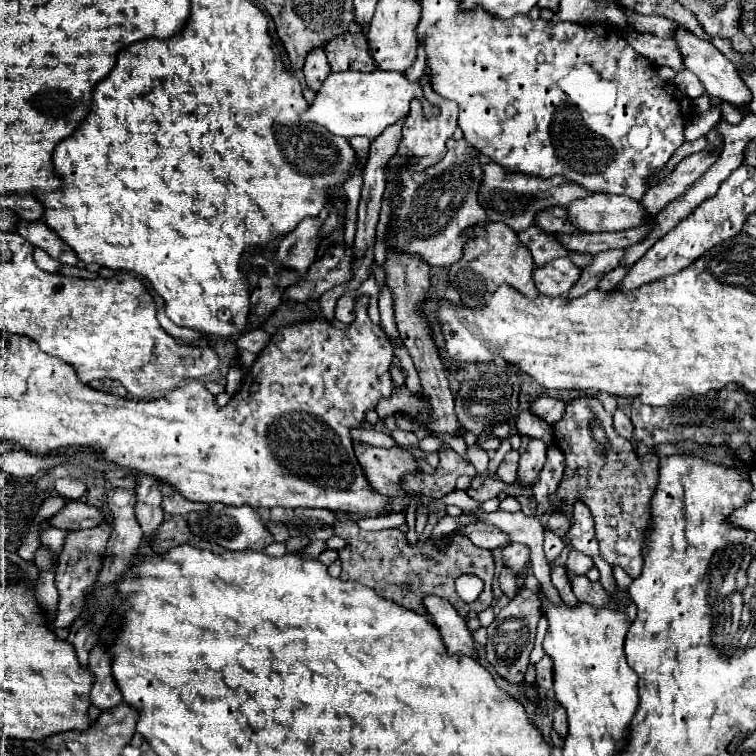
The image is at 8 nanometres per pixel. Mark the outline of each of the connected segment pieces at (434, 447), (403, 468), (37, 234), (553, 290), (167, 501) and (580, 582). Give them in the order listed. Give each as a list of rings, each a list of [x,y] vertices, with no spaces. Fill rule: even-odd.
[[[429,435],[422,439],[420,441],[420,445],[416,446],[415,448],[431,453],[437,452],[442,445],[443,441],[441,440],[441,438],[435,435]]]
[[[355,441],[355,455],[369,479],[369,485],[389,497],[405,497],[401,491],[401,475],[415,471],[415,457],[409,449],[381,449]]]
[[[19,221],[17,233],[25,237],[31,245],[43,249],[51,259],[57,259],[63,265],[77,265],[77,255],[71,247],[67,247],[55,231],[51,231],[43,221],[39,223],[29,223],[29,221]]]
[[[557,257],[553,263],[545,263],[545,267],[535,267],[533,281],[539,293],[549,297],[565,295],[581,277],[581,267],[571,263],[571,259]]]
[[[173,493],[173,495],[167,495],[163,499],[163,511],[171,513],[171,515],[187,515],[191,511],[205,511],[205,503],[189,503],[189,499],[181,499],[181,495]]]
[[[569,575],[569,583],[573,587],[575,597],[581,603],[591,603],[593,607],[607,607],[613,605],[613,601],[609,599],[607,591],[603,589],[603,585],[599,581],[589,581],[587,575]]]

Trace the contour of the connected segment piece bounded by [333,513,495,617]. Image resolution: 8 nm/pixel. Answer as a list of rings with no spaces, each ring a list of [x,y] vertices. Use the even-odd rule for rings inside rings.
[[[335,513],[337,523],[335,523],[335,535],[343,537],[347,541],[345,549],[339,551],[339,559],[343,563],[343,581],[359,581],[361,585],[367,585],[375,589],[381,597],[391,599],[407,609],[413,609],[417,613],[425,613],[421,599],[425,595],[439,595],[447,599],[461,617],[467,617],[469,611],[485,611],[493,603],[493,593],[491,593],[491,581],[495,573],[495,563],[493,555],[489,549],[481,549],[463,535],[453,535],[451,545],[445,551],[435,549],[435,541],[427,543],[417,543],[415,547],[409,547],[407,537],[399,529],[383,529],[383,531],[361,531],[355,521],[351,521],[343,513]],[[459,575],[477,575],[483,579],[485,589],[475,599],[473,603],[465,603],[457,591],[455,591],[455,579]]]

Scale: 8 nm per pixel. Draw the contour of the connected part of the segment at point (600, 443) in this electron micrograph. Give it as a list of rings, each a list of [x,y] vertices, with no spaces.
[[[581,395],[565,403],[563,417],[553,423],[555,441],[567,457],[567,469],[557,493],[553,495],[553,509],[565,511],[571,519],[571,507],[581,497],[591,509],[601,555],[611,565],[621,565],[627,573],[641,573],[643,545],[651,519],[651,499],[659,479],[659,455],[647,453],[639,459],[631,443],[619,437],[613,429],[611,415],[593,395]]]

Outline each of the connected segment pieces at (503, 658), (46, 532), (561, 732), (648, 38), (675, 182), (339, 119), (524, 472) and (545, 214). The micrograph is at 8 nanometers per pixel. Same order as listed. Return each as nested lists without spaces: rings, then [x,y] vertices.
[[[529,575],[525,579],[525,587],[517,593],[517,597],[513,601],[509,601],[501,611],[499,615],[495,617],[495,621],[489,625],[487,633],[489,633],[489,639],[487,639],[487,645],[485,645],[485,659],[491,667],[495,667],[495,673],[513,683],[513,685],[519,685],[523,681],[523,675],[527,671],[527,665],[529,665],[529,653],[533,649],[533,641],[535,641],[535,629],[537,629],[537,623],[541,619],[541,611],[539,611],[539,599],[533,597],[539,589],[539,581]]]
[[[45,527],[45,529],[39,531],[39,545],[47,547],[47,549],[51,549],[59,555],[65,537],[67,537],[67,531],[61,531],[61,529],[55,529],[55,527]]]
[[[557,707],[555,713],[553,713],[553,729],[557,731],[559,737],[567,737],[567,715],[565,715],[565,709],[563,707]]]
[[[633,31],[627,35],[627,41],[637,53],[645,55],[645,59],[649,59],[651,63],[655,61],[655,65],[667,65],[673,71],[685,69],[681,63],[681,53],[677,51],[677,43],[673,39],[661,39],[655,35]]]
[[[721,151],[693,153],[685,157],[681,163],[677,163],[677,167],[661,183],[653,185],[641,199],[641,205],[649,211],[649,219],[653,219],[673,199],[681,197],[715,163],[719,153]]]
[[[375,69],[371,73],[361,71],[345,71],[335,73],[331,71],[321,89],[315,95],[315,101],[309,105],[309,109],[301,115],[301,121],[317,123],[325,129],[329,129],[333,135],[341,135],[345,139],[351,139],[355,135],[363,135],[369,139],[375,139],[383,133],[383,129],[391,123],[397,123],[401,117],[409,113],[411,99],[417,97],[423,103],[425,115],[437,115],[439,109],[433,107],[429,101],[425,101],[419,83],[409,81],[399,71],[381,71]]]
[[[533,439],[527,447],[527,451],[521,455],[519,459],[519,471],[517,471],[517,481],[523,487],[531,487],[531,483],[535,483],[543,463],[545,463],[545,451],[547,445],[543,441]]]
[[[549,207],[549,211],[541,211],[541,215],[537,215],[535,221],[537,227],[541,227],[543,231],[577,231],[569,221],[567,221],[567,213],[563,207]]]

